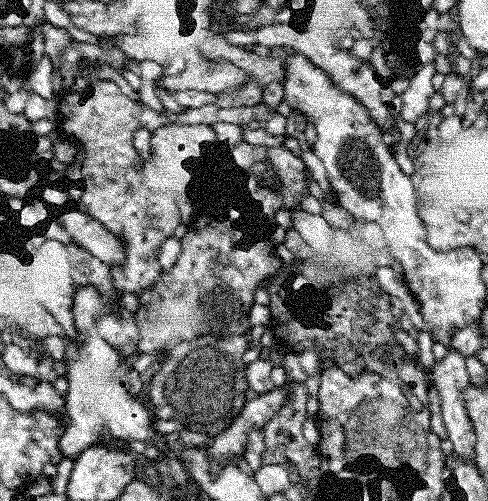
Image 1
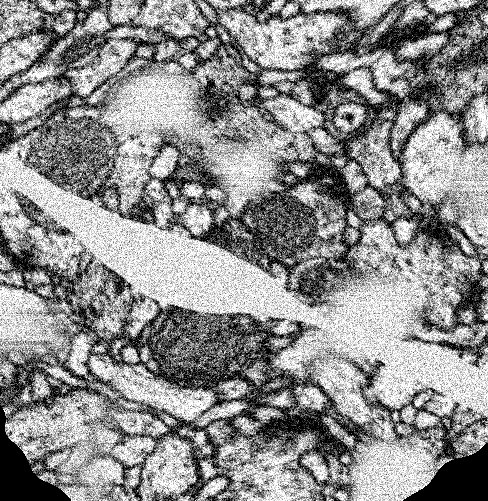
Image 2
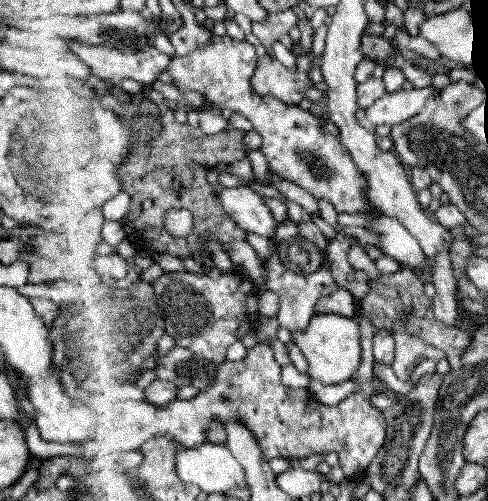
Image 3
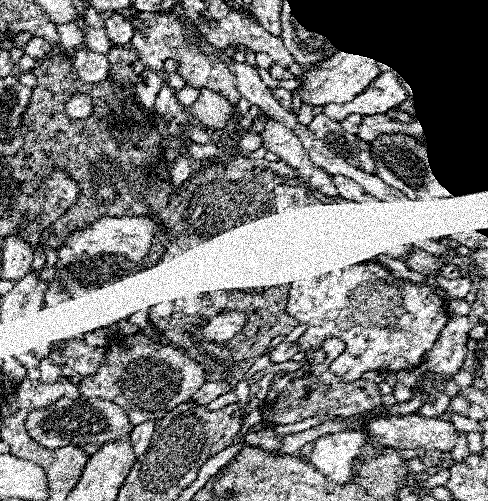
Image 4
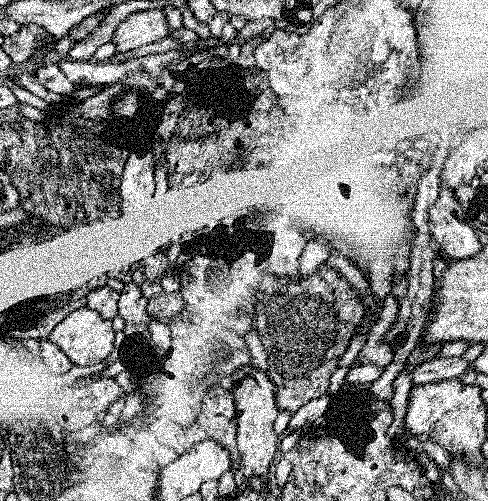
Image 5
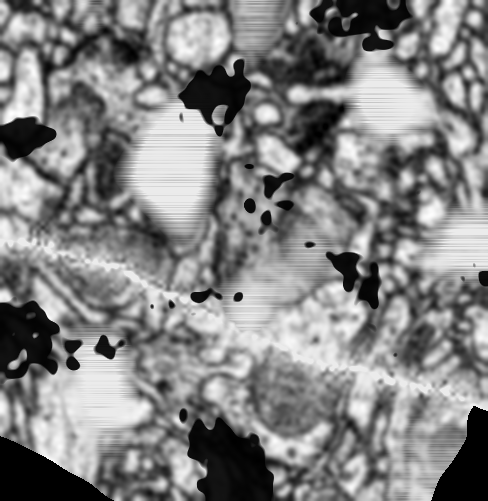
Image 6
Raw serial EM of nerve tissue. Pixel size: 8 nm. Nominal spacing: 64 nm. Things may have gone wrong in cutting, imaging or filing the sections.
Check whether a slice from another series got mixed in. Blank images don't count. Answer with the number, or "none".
none

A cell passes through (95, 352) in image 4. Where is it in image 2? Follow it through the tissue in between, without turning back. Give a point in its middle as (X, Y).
(368, 203)

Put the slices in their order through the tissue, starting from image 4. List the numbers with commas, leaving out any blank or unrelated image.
4, 5, 6, 2, 3, 1

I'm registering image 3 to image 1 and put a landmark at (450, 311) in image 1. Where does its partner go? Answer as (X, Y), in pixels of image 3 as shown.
(200, 67)

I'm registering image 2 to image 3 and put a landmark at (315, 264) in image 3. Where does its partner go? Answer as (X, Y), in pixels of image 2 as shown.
(367, 110)

